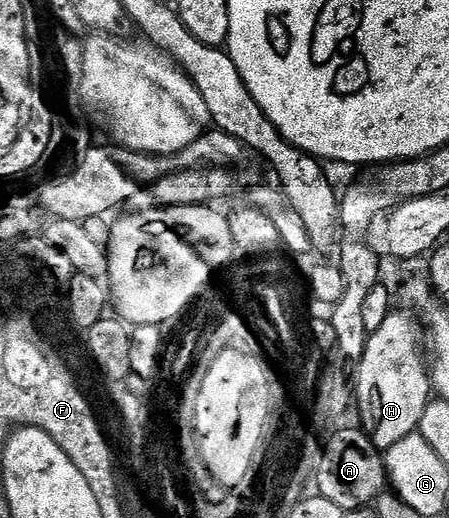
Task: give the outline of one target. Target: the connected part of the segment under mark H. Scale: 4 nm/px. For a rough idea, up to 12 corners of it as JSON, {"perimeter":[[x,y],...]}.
{"perimeter":[[393,311],[354,375],[358,424],[381,451],[433,397],[425,333]]}

